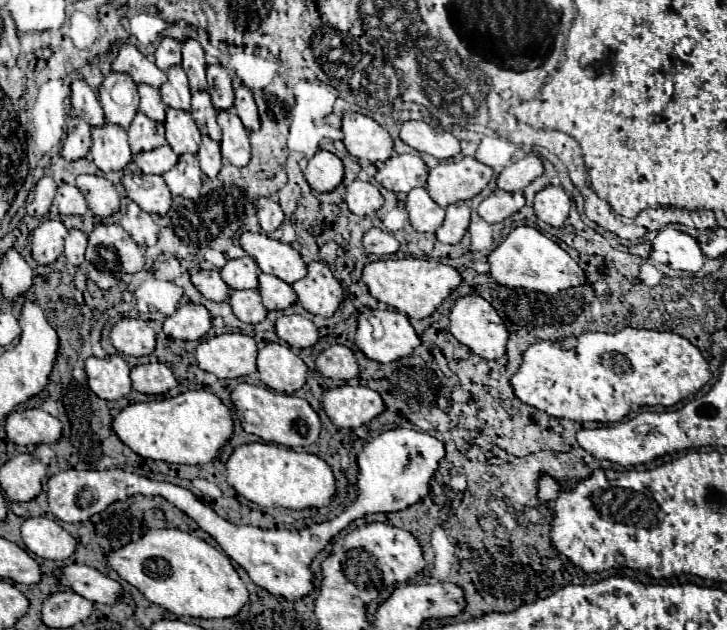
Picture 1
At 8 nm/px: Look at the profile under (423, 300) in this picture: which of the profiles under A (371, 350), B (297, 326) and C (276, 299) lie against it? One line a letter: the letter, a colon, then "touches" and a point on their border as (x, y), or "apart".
A: touches (400, 311)
B: apart
C: apart

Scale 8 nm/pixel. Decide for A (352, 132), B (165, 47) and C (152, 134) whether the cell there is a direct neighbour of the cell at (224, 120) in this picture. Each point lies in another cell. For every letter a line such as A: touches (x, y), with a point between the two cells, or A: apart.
A: apart
B: apart
C: apart

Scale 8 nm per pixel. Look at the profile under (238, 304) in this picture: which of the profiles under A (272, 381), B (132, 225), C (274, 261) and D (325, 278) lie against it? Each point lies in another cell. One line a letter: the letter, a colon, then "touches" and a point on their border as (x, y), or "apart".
A: apart
B: apart
C: apart
D: apart

